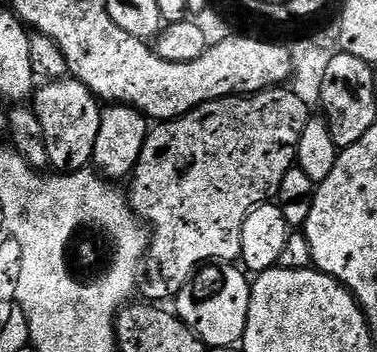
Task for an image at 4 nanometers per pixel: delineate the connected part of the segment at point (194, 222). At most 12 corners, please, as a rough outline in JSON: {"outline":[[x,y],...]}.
{"outline":[[285,86],[145,139],[127,200],[150,301],[241,254],[297,159]]}

